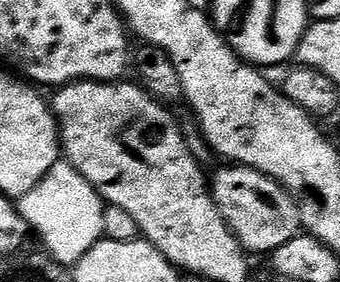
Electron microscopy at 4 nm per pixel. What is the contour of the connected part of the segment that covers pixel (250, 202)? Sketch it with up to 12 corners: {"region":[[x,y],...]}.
{"region":[[252,167],[209,186],[244,252],[300,234],[291,193]]}

